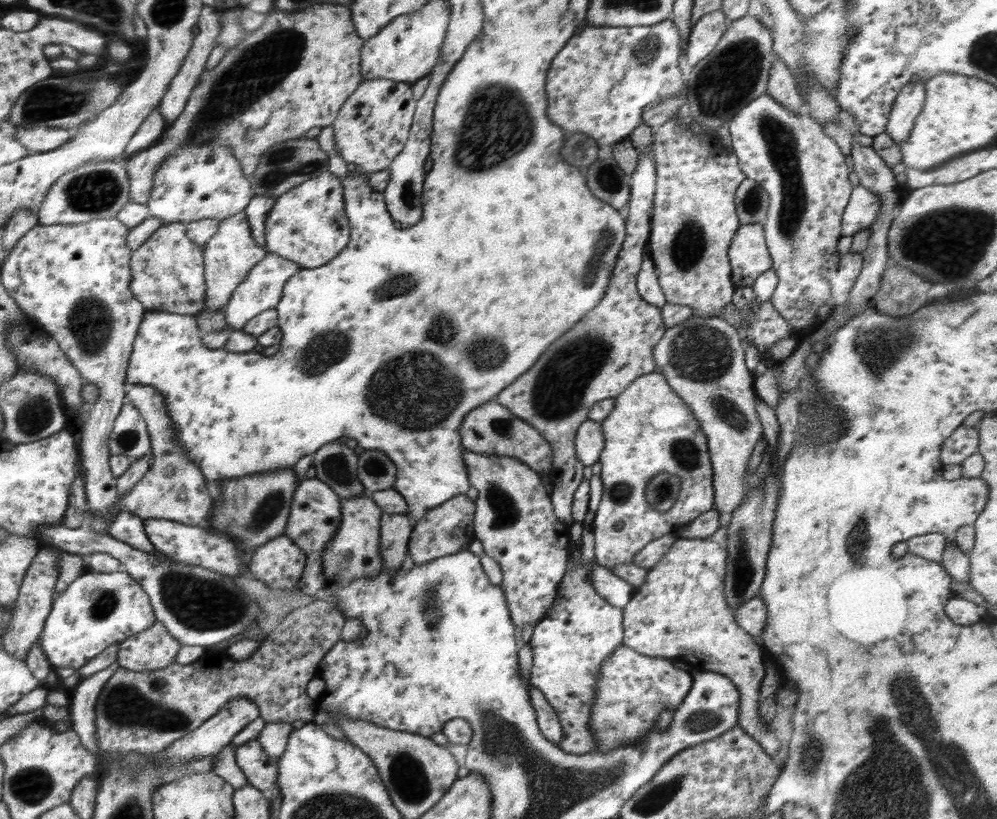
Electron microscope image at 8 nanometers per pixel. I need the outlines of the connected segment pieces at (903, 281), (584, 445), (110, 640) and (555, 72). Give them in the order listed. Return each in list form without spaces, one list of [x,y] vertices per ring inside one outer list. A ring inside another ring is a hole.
[[[888,264],[880,277],[880,288],[872,299],[875,309],[888,316],[908,316],[930,300],[928,290],[934,283],[895,264]]]
[[[590,419],[583,420],[575,436],[575,451],[580,462],[584,466],[596,464],[602,454],[604,445],[601,423]]]
[[[125,570],[107,573],[87,571],[69,584],[60,596],[57,596],[46,620],[45,629],[41,632],[38,646],[44,651],[54,669],[72,667],[78,670],[86,662],[91,661],[94,656],[104,652],[108,646],[151,628],[154,622],[155,615],[149,596],[142,590],[138,581]]]
[[[671,19],[643,26],[588,27],[570,38],[568,44],[552,60],[545,80],[546,116],[568,135],[582,133],[594,141],[602,140],[599,148],[612,147],[635,130],[648,104],[658,104],[684,91],[685,79],[678,65],[680,55],[680,33]]]

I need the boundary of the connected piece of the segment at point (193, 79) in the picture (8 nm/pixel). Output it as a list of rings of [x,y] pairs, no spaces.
[[[205,5],[201,11],[198,35],[193,39],[191,49],[182,61],[176,77],[170,82],[159,107],[160,114],[168,124],[172,124],[184,112],[188,97],[199,83],[199,77],[207,63],[211,50],[216,47],[220,33],[220,13]]]

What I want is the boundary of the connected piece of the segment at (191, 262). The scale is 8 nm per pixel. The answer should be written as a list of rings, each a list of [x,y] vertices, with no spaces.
[[[164,223],[134,255],[134,296],[146,304],[146,311],[166,311],[197,314],[204,306],[206,284],[204,279],[203,247],[186,236],[187,223]]]

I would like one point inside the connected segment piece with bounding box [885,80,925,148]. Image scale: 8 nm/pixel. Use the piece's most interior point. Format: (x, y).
(910, 101)

